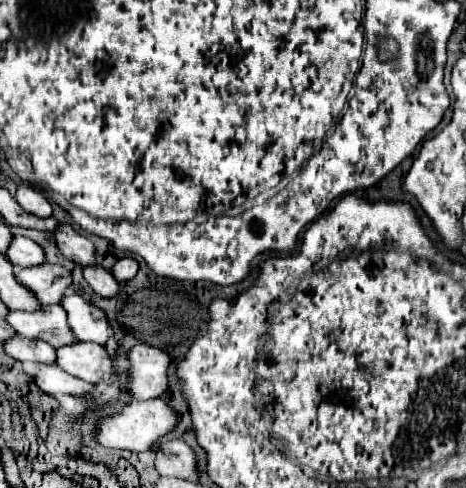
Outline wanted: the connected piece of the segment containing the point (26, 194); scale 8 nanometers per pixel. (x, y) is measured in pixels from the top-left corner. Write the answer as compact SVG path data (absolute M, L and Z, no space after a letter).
M20 184L16 188L16 202L20 204L20 208L24 212L30 212L34 216L40 216L40 218L50 218L52 216L52 206L44 198L44 194L38 192L36 188L28 186L28 184Z

